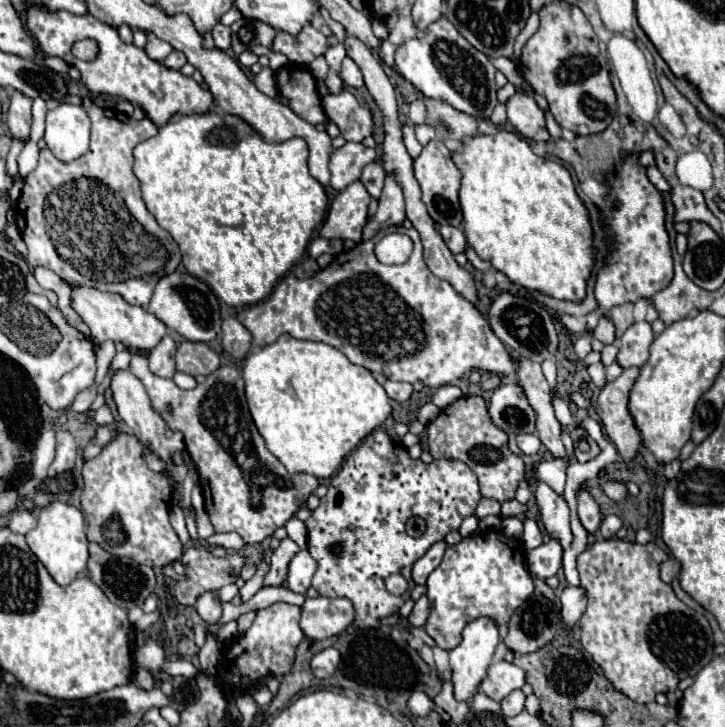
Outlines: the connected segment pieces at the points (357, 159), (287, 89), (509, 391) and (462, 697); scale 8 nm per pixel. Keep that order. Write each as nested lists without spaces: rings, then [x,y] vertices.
[[[346,142],[342,148],[334,150],[330,156],[330,184],[348,186],[362,176],[362,168],[376,160],[376,150],[366,148],[360,142]]]
[[[286,64],[276,70],[276,86],[280,96],[288,100],[288,106],[310,124],[324,124],[326,114],[322,108],[322,98],[318,94],[316,78],[308,66]]]
[[[502,384],[496,388],[488,412],[492,422],[506,434],[536,432],[536,414],[518,384]]]
[[[476,618],[476,622],[470,622],[466,628],[464,628],[464,640],[462,644],[450,652],[450,668],[452,668],[452,684],[454,684],[454,698],[458,702],[468,702],[480,682],[486,678],[486,670],[492,662],[492,656],[494,656],[494,648],[496,644],[500,642],[500,632],[496,628],[496,624],[488,618]]]

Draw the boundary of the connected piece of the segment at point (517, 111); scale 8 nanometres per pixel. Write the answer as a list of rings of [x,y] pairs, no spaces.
[[[516,92],[514,96],[508,98],[506,108],[508,108],[508,120],[518,134],[522,134],[528,140],[550,140],[544,122],[544,112],[540,110],[534,98]]]

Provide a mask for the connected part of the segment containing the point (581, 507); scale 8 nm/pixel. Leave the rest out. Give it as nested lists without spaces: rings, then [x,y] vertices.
[[[578,490],[578,518],[588,534],[596,534],[602,522],[602,514],[594,498],[586,490]]]

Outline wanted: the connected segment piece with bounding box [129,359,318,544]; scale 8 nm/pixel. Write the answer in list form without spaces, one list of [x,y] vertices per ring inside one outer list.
[[[132,360],[129,371],[134,374],[144,386],[152,400],[154,410],[164,418],[172,432],[182,432],[186,450],[198,468],[200,486],[204,492],[204,510],[210,516],[210,522],[216,532],[238,532],[246,544],[260,544],[270,538],[276,528],[282,528],[302,504],[310,498],[310,494],[318,488],[318,480],[312,474],[288,474],[284,464],[268,452],[264,438],[256,430],[246,396],[244,396],[244,380],[242,374],[232,366],[220,366],[204,382],[200,382],[192,390],[180,390],[172,380],[154,376],[144,360]]]

